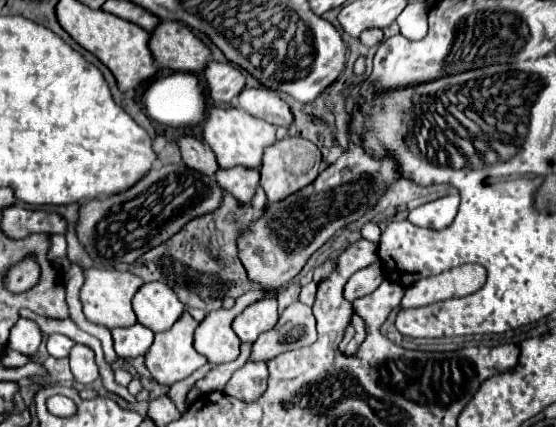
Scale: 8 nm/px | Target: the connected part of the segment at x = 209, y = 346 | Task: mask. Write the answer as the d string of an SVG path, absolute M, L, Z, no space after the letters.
M254 288L240 296L230 309L220 308L216 312L210 312L198 326L194 336L194 348L208 358L210 364L222 364L232 362L240 354L240 338L232 330L232 320L252 302L260 298L276 298L278 294L272 294L264 288Z

